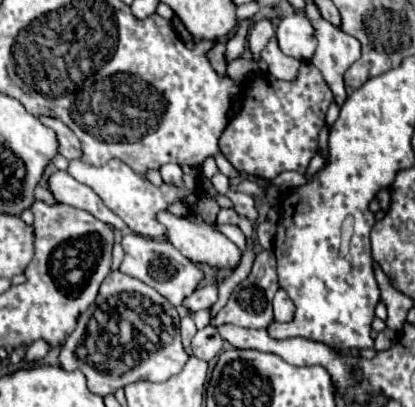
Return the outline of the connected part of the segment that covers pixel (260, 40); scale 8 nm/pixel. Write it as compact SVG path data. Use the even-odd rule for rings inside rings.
M261 20L251 28L251 32L249 32L249 50L253 54L253 60L259 60L261 50L265 48L265 44L269 42L269 38L273 34L275 34L275 30L273 30L273 24L269 20Z

